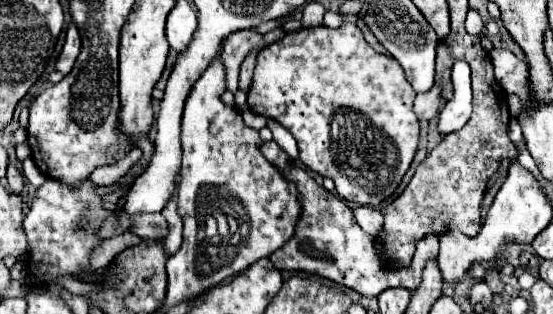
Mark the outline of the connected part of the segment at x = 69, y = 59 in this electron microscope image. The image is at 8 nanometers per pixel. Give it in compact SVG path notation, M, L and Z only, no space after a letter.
M70 23L68 27L68 33L66 33L66 43L64 43L64 49L56 61L56 71L60 73L70 73L76 57L80 53L80 33L78 33L78 27L74 23Z

